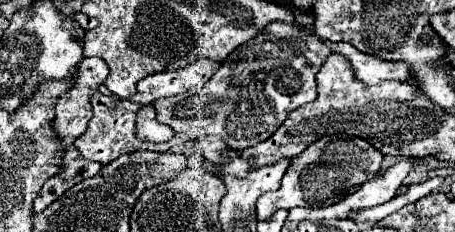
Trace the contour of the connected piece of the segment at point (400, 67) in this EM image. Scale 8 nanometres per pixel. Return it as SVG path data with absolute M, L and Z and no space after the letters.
M327 41L327 45L333 53L341 53L349 59L349 63L353 63L353 71L357 73L359 79L363 79L365 85L377 85L385 79L397 79L397 81L409 81L411 83L411 79L413 79L411 67L403 61L375 59L373 55L365 55L365 53L357 51L349 43L331 43L331 41Z

